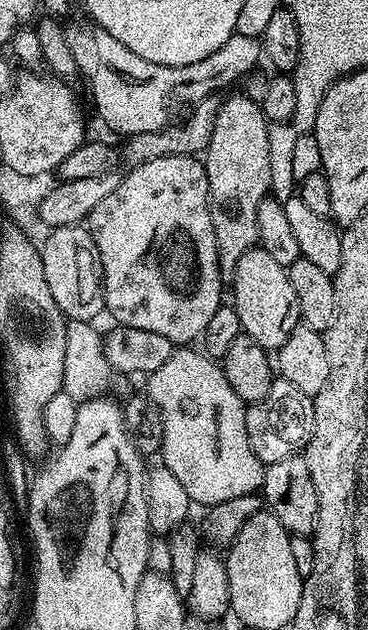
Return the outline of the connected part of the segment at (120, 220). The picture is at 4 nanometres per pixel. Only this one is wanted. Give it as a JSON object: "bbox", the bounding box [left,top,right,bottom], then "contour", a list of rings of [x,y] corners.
{"bbox":[88,155,224,345],"contour":[[[177,155],[176,157],[156,157],[143,163],[131,166],[127,175],[123,174],[118,180],[116,189],[92,209],[88,220],[88,230],[94,239],[98,250],[98,260],[102,266],[102,288],[106,298],[105,310],[110,311],[115,324],[132,329],[144,329],[148,333],[160,333],[160,337],[168,337],[175,345],[190,345],[193,341],[201,340],[204,329],[208,325],[212,313],[223,306],[222,278],[224,272],[218,265],[218,250],[216,249],[216,233],[212,229],[212,213],[210,212],[210,194],[208,193],[208,173],[206,164],[201,158],[192,155]]]}

